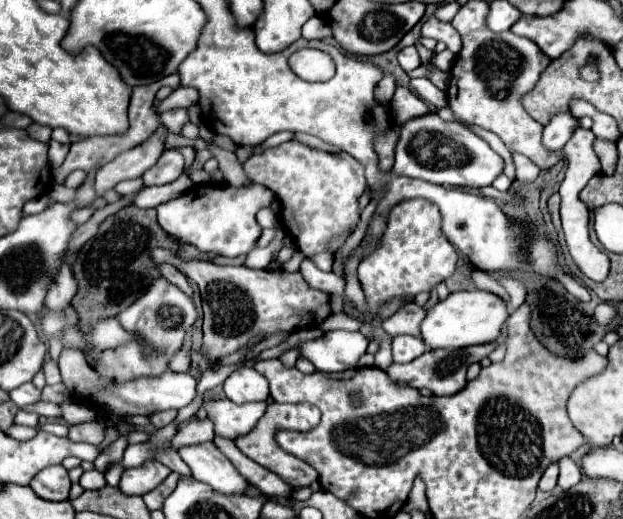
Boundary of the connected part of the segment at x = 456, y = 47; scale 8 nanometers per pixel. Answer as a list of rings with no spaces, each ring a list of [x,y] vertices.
[[[428,18],[422,26],[422,36],[424,38],[434,38],[434,40],[442,40],[448,50],[452,50],[454,54],[460,52],[460,36],[458,32],[452,28],[452,24],[448,22],[440,22],[436,18]]]

